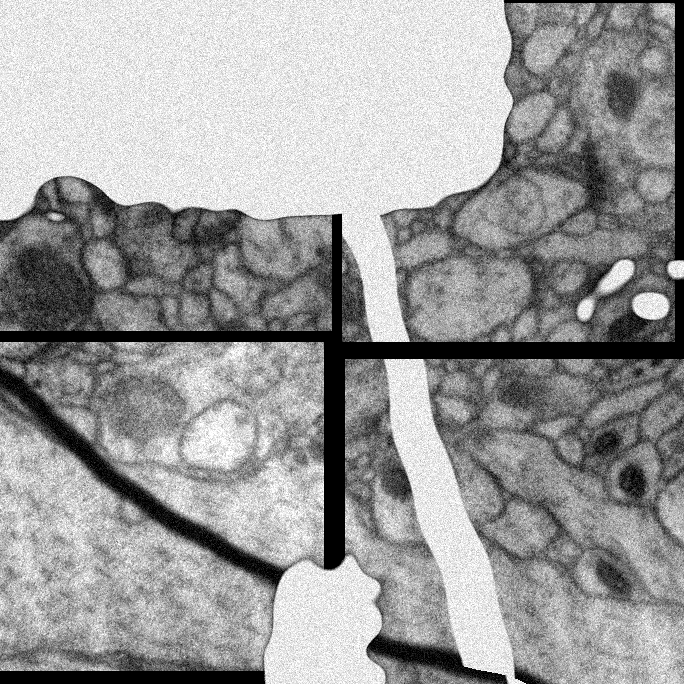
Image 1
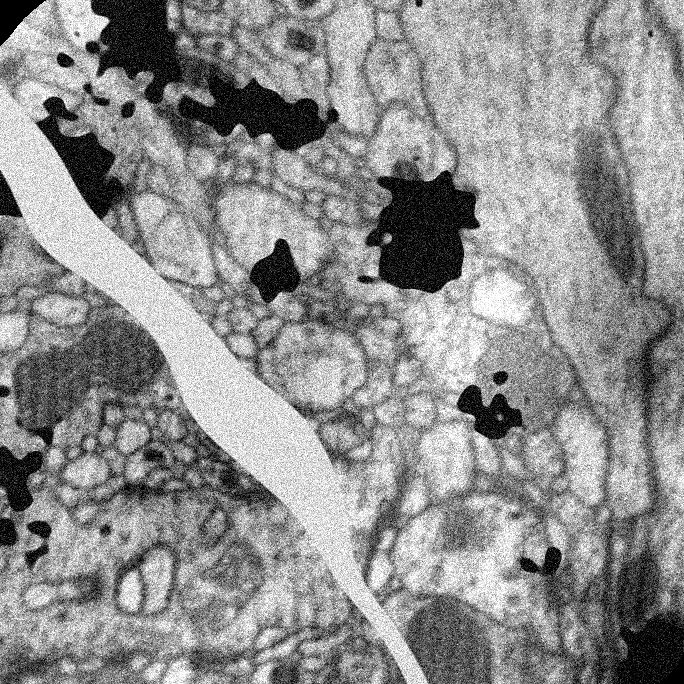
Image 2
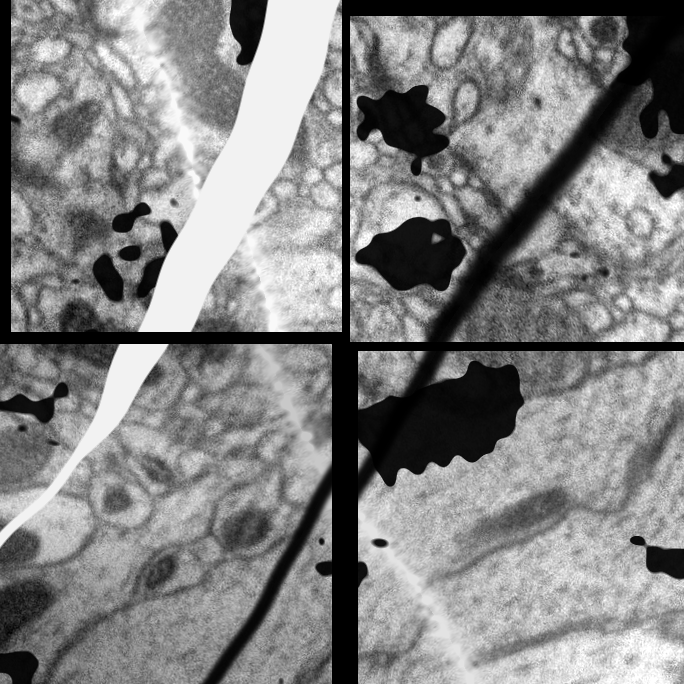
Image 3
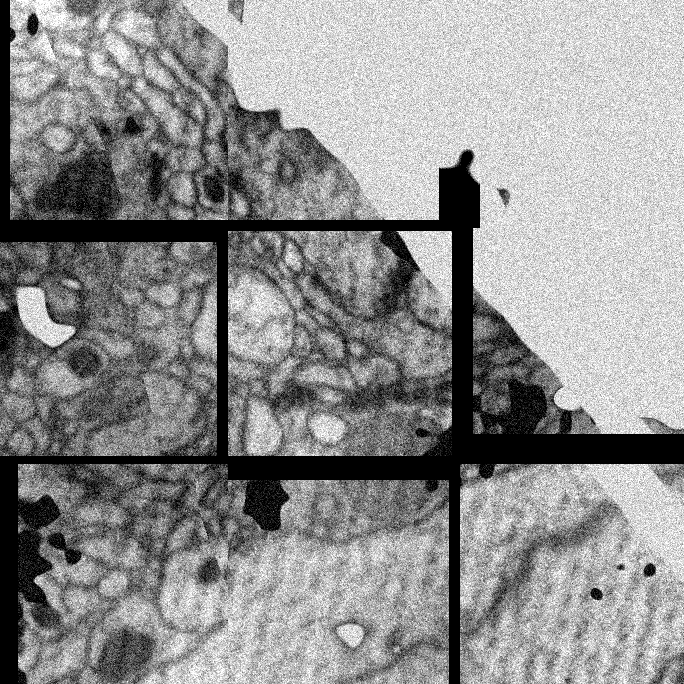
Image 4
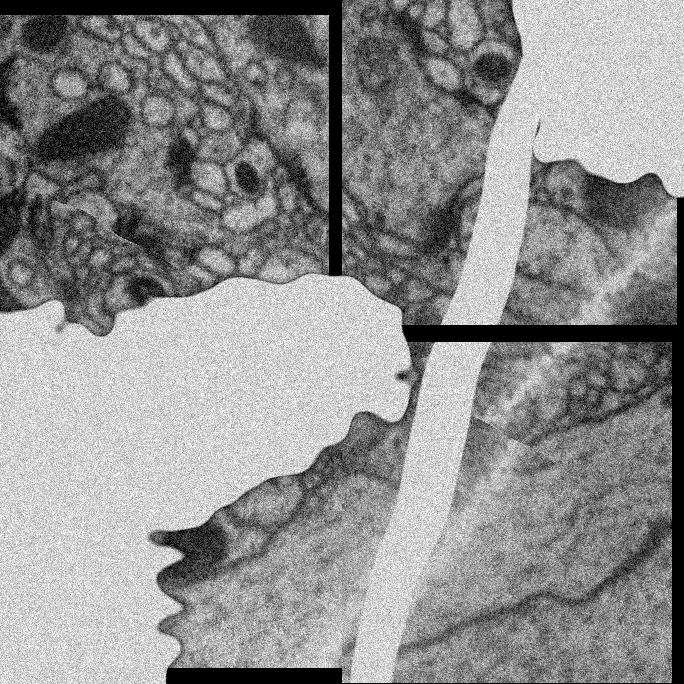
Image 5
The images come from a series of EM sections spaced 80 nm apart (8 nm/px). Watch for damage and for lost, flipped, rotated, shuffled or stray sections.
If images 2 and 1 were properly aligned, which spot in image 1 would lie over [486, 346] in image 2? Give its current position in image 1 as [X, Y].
[184, 394]

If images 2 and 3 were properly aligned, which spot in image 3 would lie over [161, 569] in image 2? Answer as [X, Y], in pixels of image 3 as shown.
[454, 42]

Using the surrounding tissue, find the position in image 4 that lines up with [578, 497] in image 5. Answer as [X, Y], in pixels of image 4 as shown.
[466, 529]

